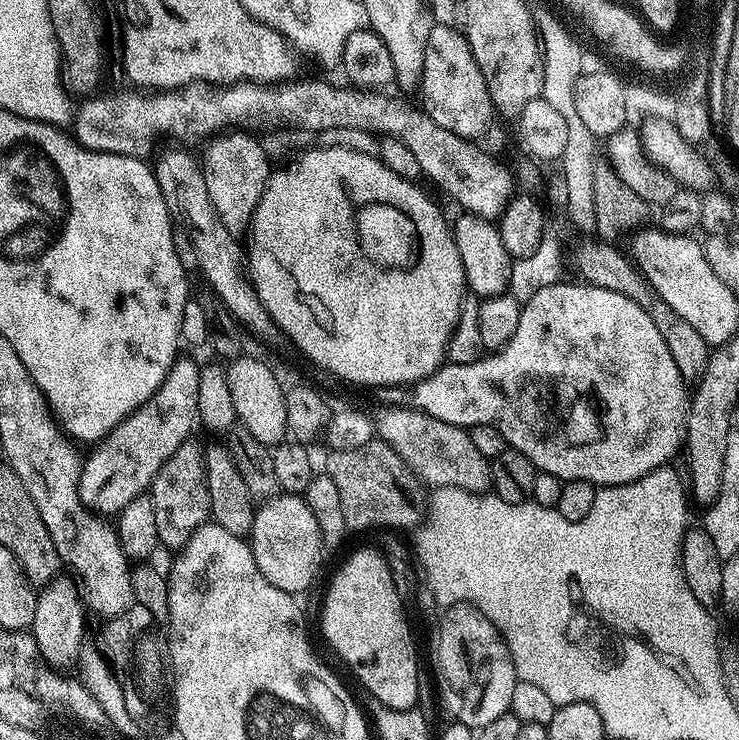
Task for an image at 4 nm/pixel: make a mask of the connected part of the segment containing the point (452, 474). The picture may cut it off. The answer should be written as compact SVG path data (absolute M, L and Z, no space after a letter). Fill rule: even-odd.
M419 407L384 408L380 417L374 420L374 432L385 444L390 445L404 459L406 466L416 475L416 479L432 488L457 488L477 494L484 494L492 487L492 466L489 457L484 456L470 442L467 431L450 422L442 422L430 414L420 411Z

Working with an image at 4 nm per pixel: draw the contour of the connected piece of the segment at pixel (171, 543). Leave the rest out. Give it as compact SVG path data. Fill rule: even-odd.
M190 438L166 458L166 462L152 479L150 495L154 506L154 526L158 526L158 538L163 547L180 550L197 527L209 519L212 507L204 464L205 445L200 445L196 438Z

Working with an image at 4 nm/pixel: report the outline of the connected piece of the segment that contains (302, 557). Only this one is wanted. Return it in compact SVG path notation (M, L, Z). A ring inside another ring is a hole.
M277 494L272 497L271 500L263 501L256 509L256 517L254 518L254 526L252 527L252 535L250 537L250 545L252 549L252 558L254 564L261 570L263 577L267 582L270 582L270 586L278 586L278 590L283 592L290 592L293 594L301 594L316 580L316 575L320 572L320 552L324 548L324 543L320 537L320 531L318 530L318 521L314 519L314 514L310 514L310 506L306 506L303 495L300 494Z

